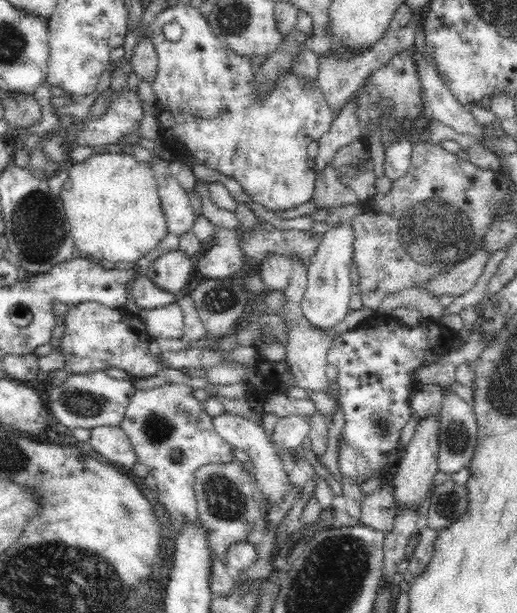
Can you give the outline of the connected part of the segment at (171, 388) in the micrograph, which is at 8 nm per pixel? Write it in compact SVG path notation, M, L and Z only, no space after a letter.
M168 383L153 389L136 390L126 407L120 428L125 432L136 458L148 467L158 483L158 501L171 515L173 525L181 526L183 521L197 521L197 500L194 495L194 473L199 467L209 464L229 463L233 461L232 448L213 428L213 418L205 411L201 402L191 396L191 388L184 384Z

